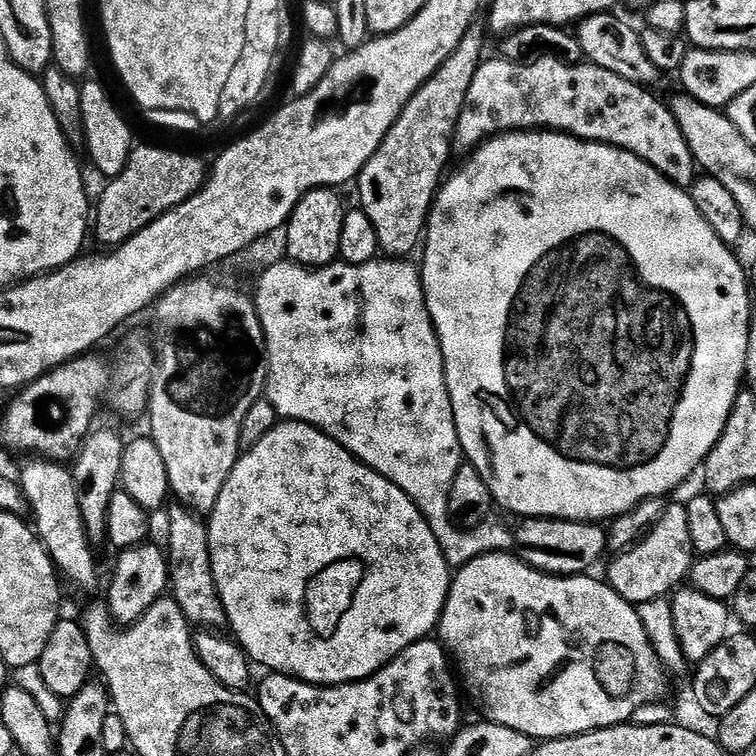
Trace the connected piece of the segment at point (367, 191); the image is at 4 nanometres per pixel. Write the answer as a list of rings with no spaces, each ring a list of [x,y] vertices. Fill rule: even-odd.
[[[477,22],[466,30],[462,42],[442,62],[442,66],[433,76],[421,86],[410,98],[410,102],[402,110],[402,114],[394,122],[394,126],[386,134],[382,146],[366,162],[366,166],[360,171],[358,185],[360,184],[359,207],[363,209],[367,218],[373,223],[374,231],[380,243],[380,252],[388,258],[408,258],[412,251],[419,249],[422,244],[422,237],[428,227],[428,214],[432,210],[432,201],[445,179],[444,167],[448,164],[448,155],[454,152],[454,141],[456,138],[456,127],[458,118],[466,103],[466,94],[474,82],[474,74],[480,69],[485,59],[484,53],[484,32],[486,28],[483,23]]]

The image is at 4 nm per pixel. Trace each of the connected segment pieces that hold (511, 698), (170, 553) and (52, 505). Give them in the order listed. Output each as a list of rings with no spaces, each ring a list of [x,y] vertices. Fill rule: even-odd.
[[[503,550],[488,552],[484,556],[474,558],[452,576],[448,600],[444,604],[444,613],[440,616],[438,639],[444,645],[449,657],[458,665],[463,687],[465,684],[469,694],[488,711],[486,716],[489,721],[520,731],[536,742],[560,740],[564,736],[577,736],[583,732],[593,732],[615,724],[627,724],[638,709],[665,699],[670,676],[664,665],[660,663],[658,654],[646,634],[646,626],[642,626],[637,605],[621,598],[611,584],[603,579],[595,580],[594,577],[595,575],[592,574],[550,576],[547,572],[539,572],[537,568],[531,568],[520,559],[519,555],[507,556]]]
[[[169,507],[167,561],[170,565],[170,596],[181,607],[182,614],[192,626],[200,630],[224,630],[229,627],[226,606],[218,594],[214,582],[214,570],[210,558],[207,523],[191,508]]]
[[[34,458],[21,467],[19,484],[34,516],[34,528],[44,547],[52,556],[57,569],[86,592],[98,586],[98,570],[92,545],[87,538],[82,514],[78,505],[72,471],[63,463],[43,458]],[[67,575],[67,576],[66,576]]]

